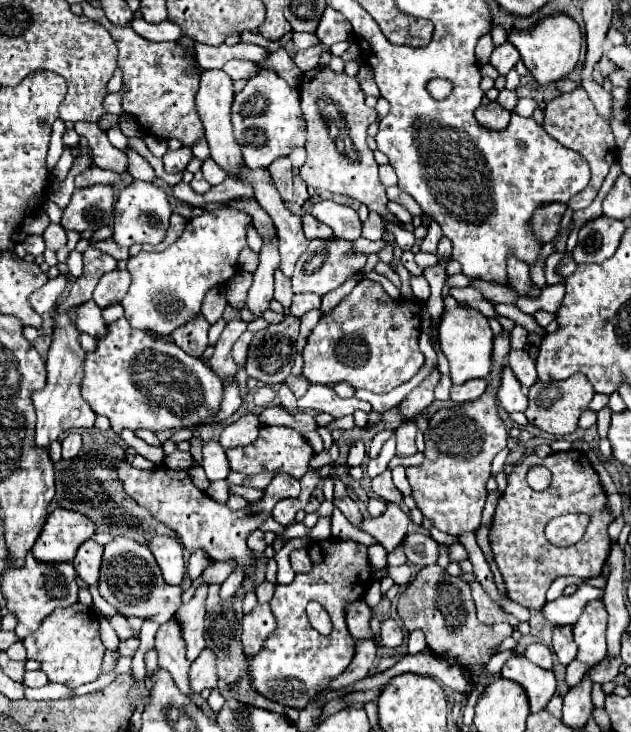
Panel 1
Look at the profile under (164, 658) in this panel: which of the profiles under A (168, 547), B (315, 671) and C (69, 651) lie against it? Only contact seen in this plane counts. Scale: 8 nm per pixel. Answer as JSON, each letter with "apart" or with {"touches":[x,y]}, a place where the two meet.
{"A":"apart","B":"apart","C":"apart"}

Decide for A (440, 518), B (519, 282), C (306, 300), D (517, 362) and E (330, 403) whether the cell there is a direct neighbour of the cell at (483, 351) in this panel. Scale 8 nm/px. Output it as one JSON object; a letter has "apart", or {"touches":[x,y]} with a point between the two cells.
{"A":{"touches":[491,357]},"B":"apart","C":"apart","D":"apart","E":"apart"}

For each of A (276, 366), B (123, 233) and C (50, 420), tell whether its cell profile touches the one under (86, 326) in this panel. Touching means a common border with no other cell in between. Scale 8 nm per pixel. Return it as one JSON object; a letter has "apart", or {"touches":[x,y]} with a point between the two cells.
{"A":"apart","B":"apart","C":{"touches":[76,315]}}

